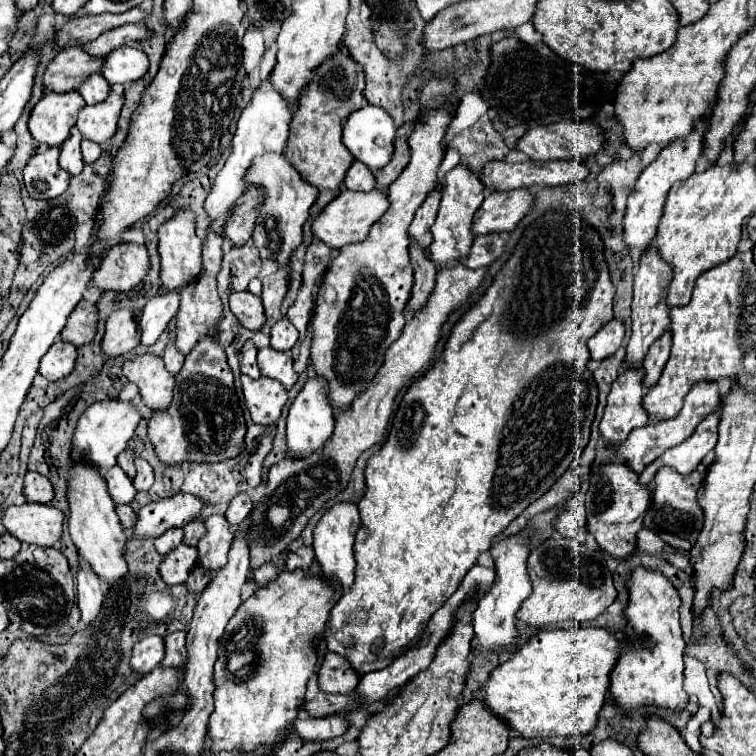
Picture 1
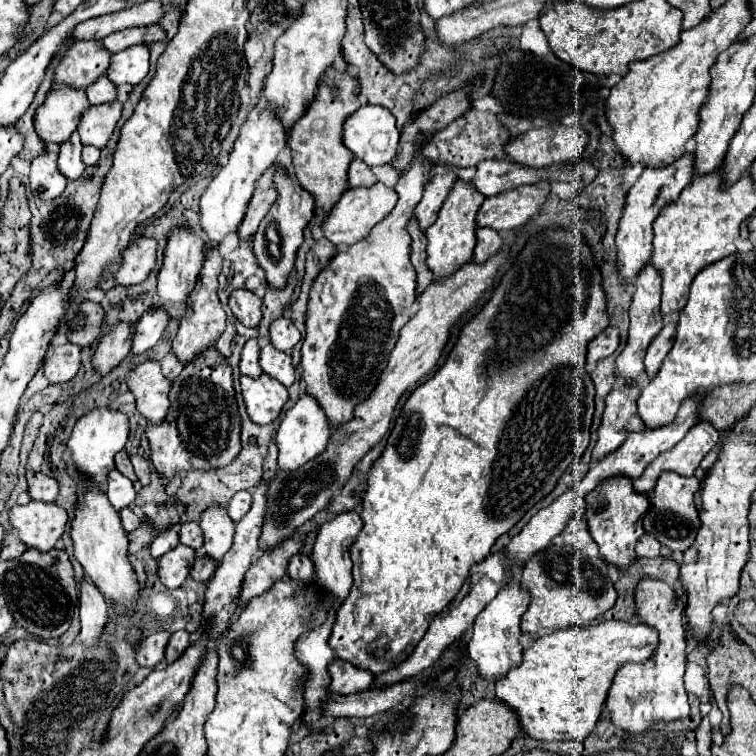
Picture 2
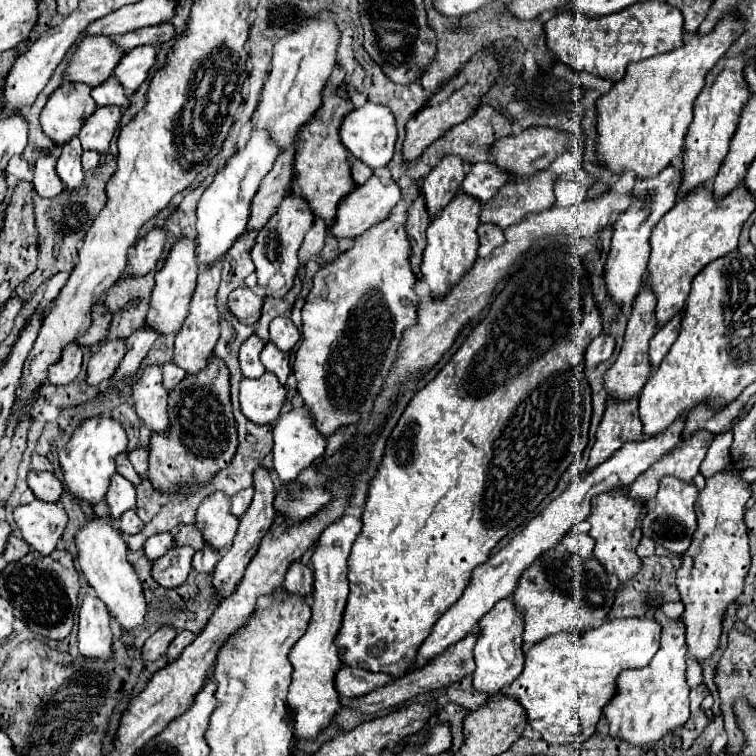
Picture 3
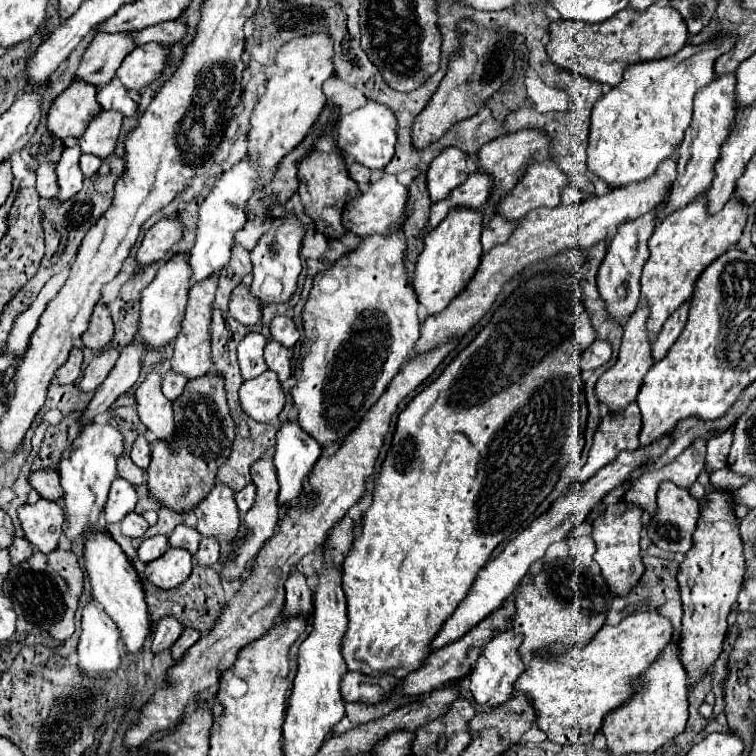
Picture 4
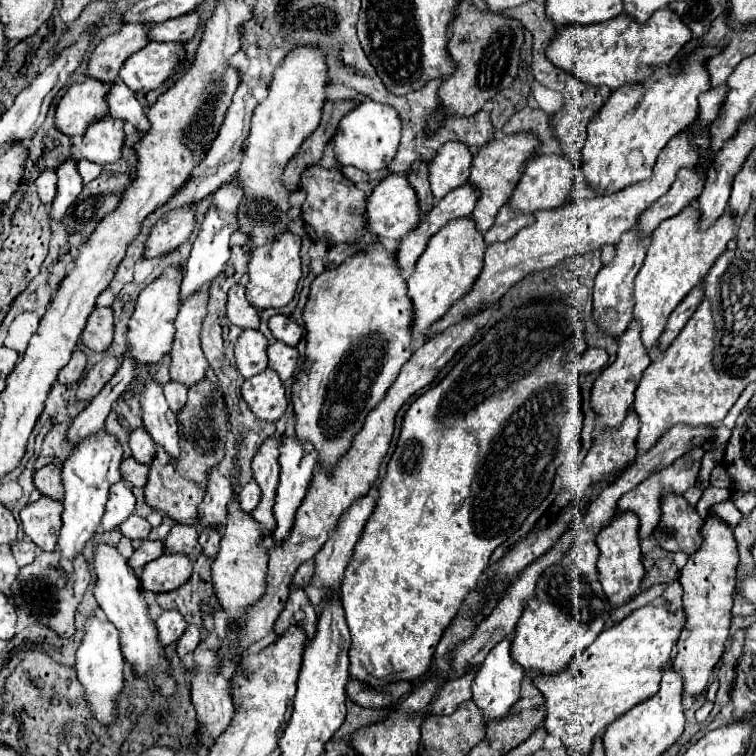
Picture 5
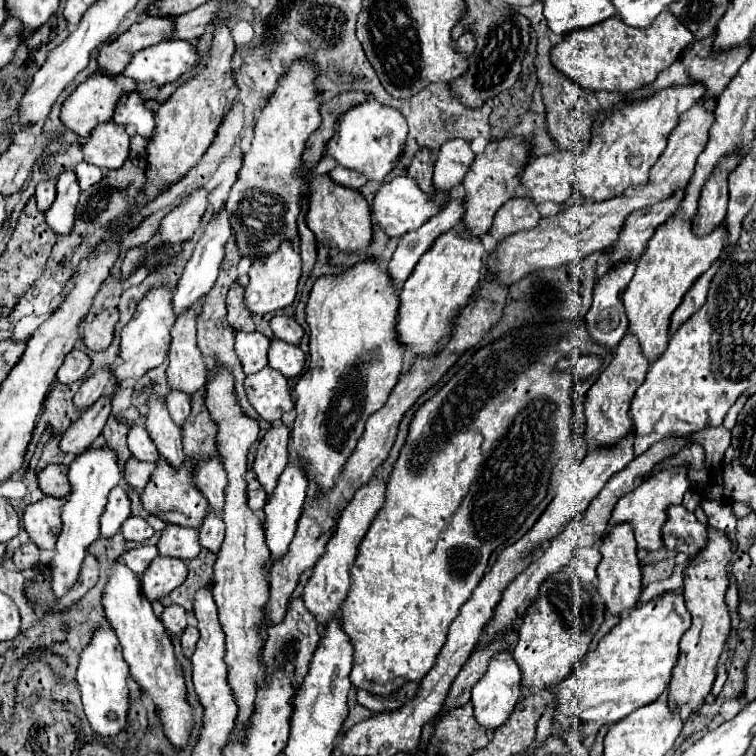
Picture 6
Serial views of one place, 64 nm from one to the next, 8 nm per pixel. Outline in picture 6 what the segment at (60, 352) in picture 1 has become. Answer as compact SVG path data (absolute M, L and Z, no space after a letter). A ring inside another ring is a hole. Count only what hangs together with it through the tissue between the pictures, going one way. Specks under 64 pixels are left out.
M72 350L58 370L58 382L60 384L78 382L86 376L88 368L90 368L90 358L82 350Z

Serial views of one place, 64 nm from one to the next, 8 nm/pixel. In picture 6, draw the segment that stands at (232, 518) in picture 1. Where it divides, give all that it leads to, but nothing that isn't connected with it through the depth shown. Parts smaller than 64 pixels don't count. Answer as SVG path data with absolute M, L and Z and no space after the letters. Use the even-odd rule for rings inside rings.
M248 478L246 496L248 496L248 508L252 508L258 514L266 504L266 492L264 492L264 488L260 486L260 482L256 478Z

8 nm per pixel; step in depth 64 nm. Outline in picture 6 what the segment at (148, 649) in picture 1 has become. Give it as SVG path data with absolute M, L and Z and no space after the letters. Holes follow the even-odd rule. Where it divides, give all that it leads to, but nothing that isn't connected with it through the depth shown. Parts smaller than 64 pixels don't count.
M168 606L164 608L162 616L160 616L160 622L164 624L166 628L166 634L168 636L180 636L186 628L186 612L182 606Z

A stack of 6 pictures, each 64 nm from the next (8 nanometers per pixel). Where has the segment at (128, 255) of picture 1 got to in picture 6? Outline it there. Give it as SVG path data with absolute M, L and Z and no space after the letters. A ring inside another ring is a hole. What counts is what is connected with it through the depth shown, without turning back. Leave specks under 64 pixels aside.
M196 190L190 196L186 196L180 206L176 206L170 214L166 214L160 222L160 244L180 244L192 238L192 234L198 230L202 214L208 206L208 192Z

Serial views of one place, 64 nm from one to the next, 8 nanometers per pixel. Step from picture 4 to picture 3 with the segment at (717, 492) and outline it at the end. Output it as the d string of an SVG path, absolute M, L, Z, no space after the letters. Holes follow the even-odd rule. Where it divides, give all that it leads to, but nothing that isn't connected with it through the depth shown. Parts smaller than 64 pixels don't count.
M730 458L724 470L706 478L706 486L696 500L698 530L694 532L688 552L682 554L682 566L676 572L676 586L686 606L682 618L686 624L688 656L694 660L704 660L716 650L722 632L722 612L742 594L744 578L750 568L744 508L752 490L750 482L740 476L742 470L744 462Z

